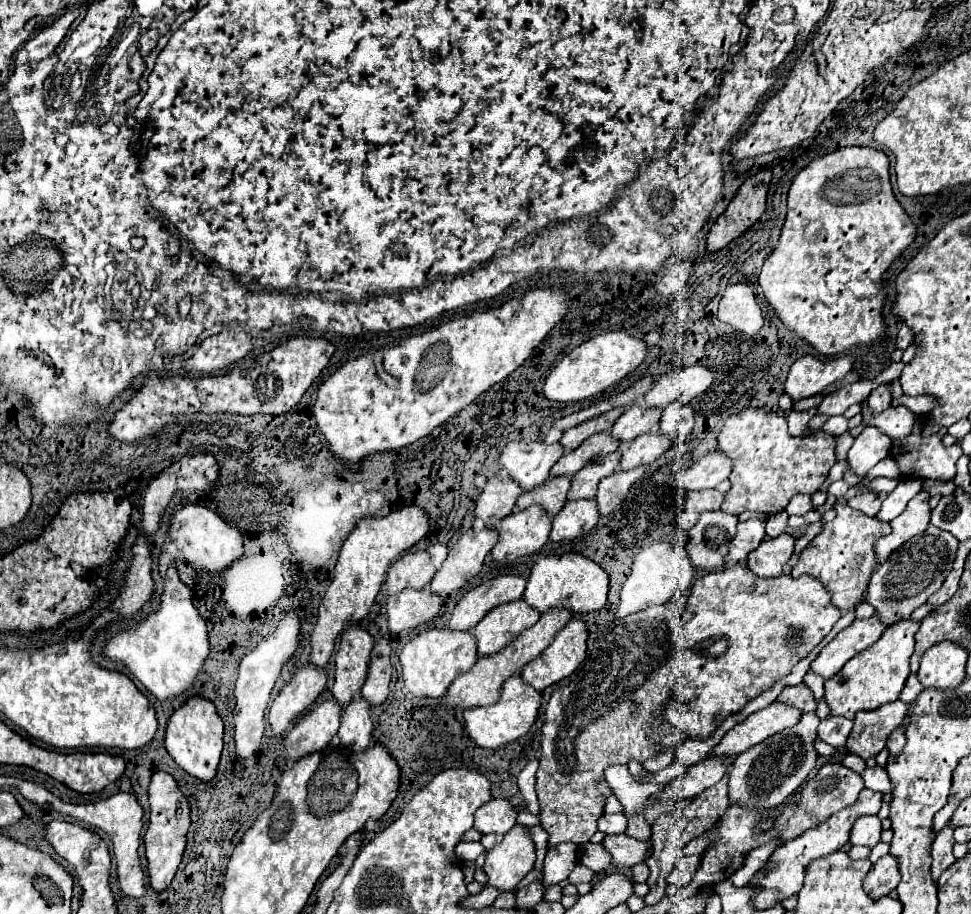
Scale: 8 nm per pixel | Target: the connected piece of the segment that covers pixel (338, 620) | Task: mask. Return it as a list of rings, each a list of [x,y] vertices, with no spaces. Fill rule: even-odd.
[[[417,504],[401,506],[383,518],[363,518],[361,522],[357,522],[355,530],[341,546],[333,582],[327,588],[319,606],[317,624],[311,634],[311,662],[315,666],[323,668],[329,662],[339,632],[343,632],[345,628],[353,626],[363,616],[367,616],[371,604],[375,602],[377,592],[381,590],[381,584],[385,580],[391,562],[397,560],[403,552],[407,552],[411,546],[415,546],[427,534],[427,530],[429,530],[429,514]]]

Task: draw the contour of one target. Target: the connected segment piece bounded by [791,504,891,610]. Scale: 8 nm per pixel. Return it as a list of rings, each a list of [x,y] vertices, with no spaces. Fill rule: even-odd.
[[[837,504],[835,506],[835,520],[827,522],[823,526],[823,532],[815,536],[809,546],[799,554],[797,564],[791,570],[793,578],[799,578],[801,574],[811,574],[819,578],[825,586],[825,590],[831,594],[833,604],[839,610],[855,610],[857,604],[861,602],[869,578],[877,568],[877,560],[873,554],[873,542],[879,536],[889,534],[891,526],[889,522],[879,522],[877,518],[869,518],[847,504]]]

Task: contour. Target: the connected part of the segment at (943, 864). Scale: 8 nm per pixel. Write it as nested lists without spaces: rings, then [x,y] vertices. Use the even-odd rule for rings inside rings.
[[[947,822],[947,826],[941,828],[941,832],[937,834],[937,838],[933,842],[931,874],[933,874],[935,880],[941,876],[943,870],[947,870],[955,862],[955,856],[953,856],[953,844],[955,844],[953,830],[955,830],[955,826],[951,822]]]

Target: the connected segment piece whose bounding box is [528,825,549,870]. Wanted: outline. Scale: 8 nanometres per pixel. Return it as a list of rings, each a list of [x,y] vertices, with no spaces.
[[[536,825],[534,827],[529,826],[528,830],[536,846],[535,868],[541,870],[541,868],[543,868],[545,854],[548,851],[549,836],[547,832],[541,828],[541,825]]]

